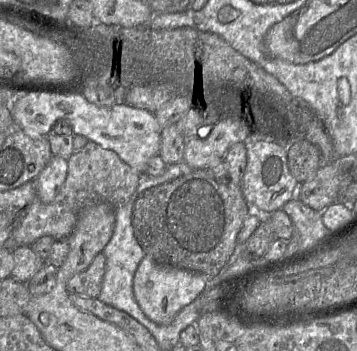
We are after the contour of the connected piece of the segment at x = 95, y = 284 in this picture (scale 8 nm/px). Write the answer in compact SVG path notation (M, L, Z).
M100 252L85 270L75 274L68 280L66 284L68 294L97 298L102 288L105 265L105 255Z

